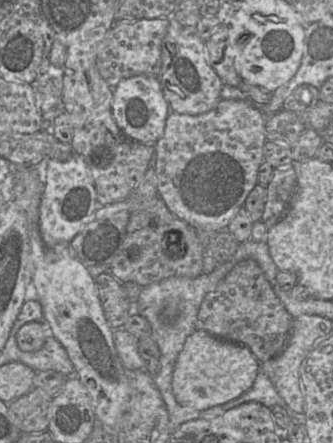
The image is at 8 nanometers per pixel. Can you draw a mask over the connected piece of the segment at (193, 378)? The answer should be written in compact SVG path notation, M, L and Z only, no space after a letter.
M196 330L188 336L178 355L173 370L172 390L180 405L203 411L241 396L252 387L259 371L260 362L247 346L217 338L204 330Z

